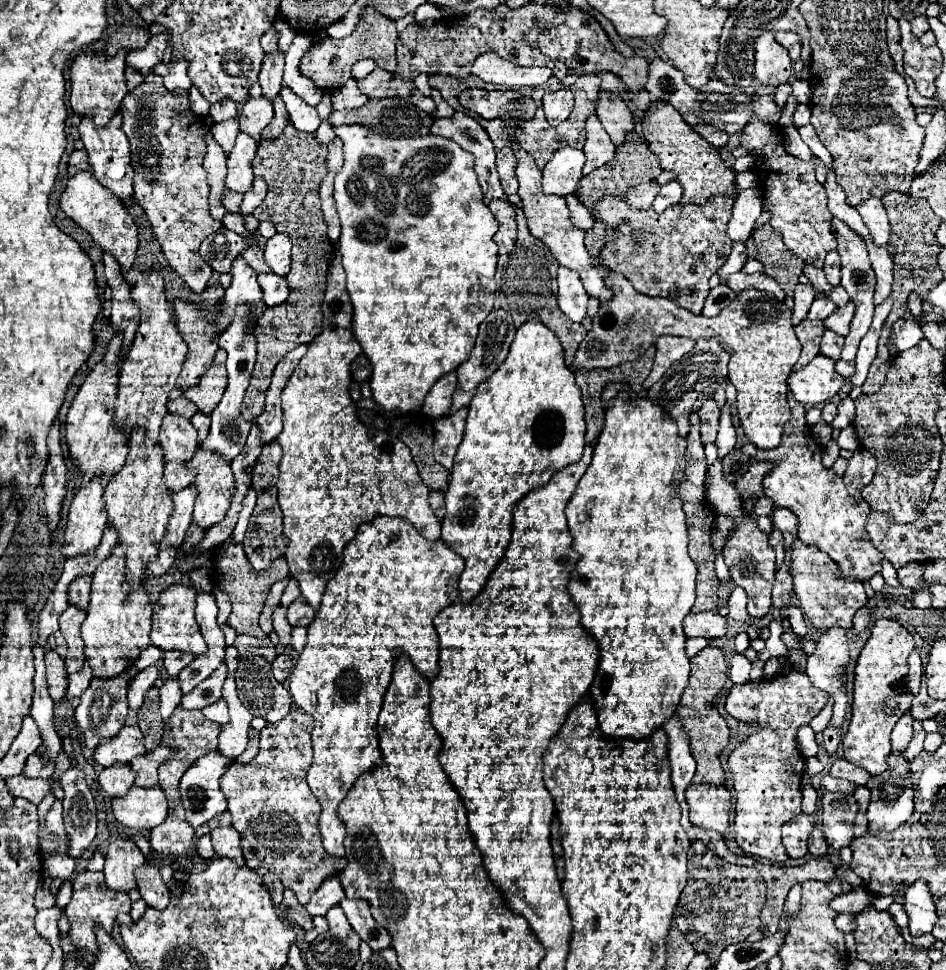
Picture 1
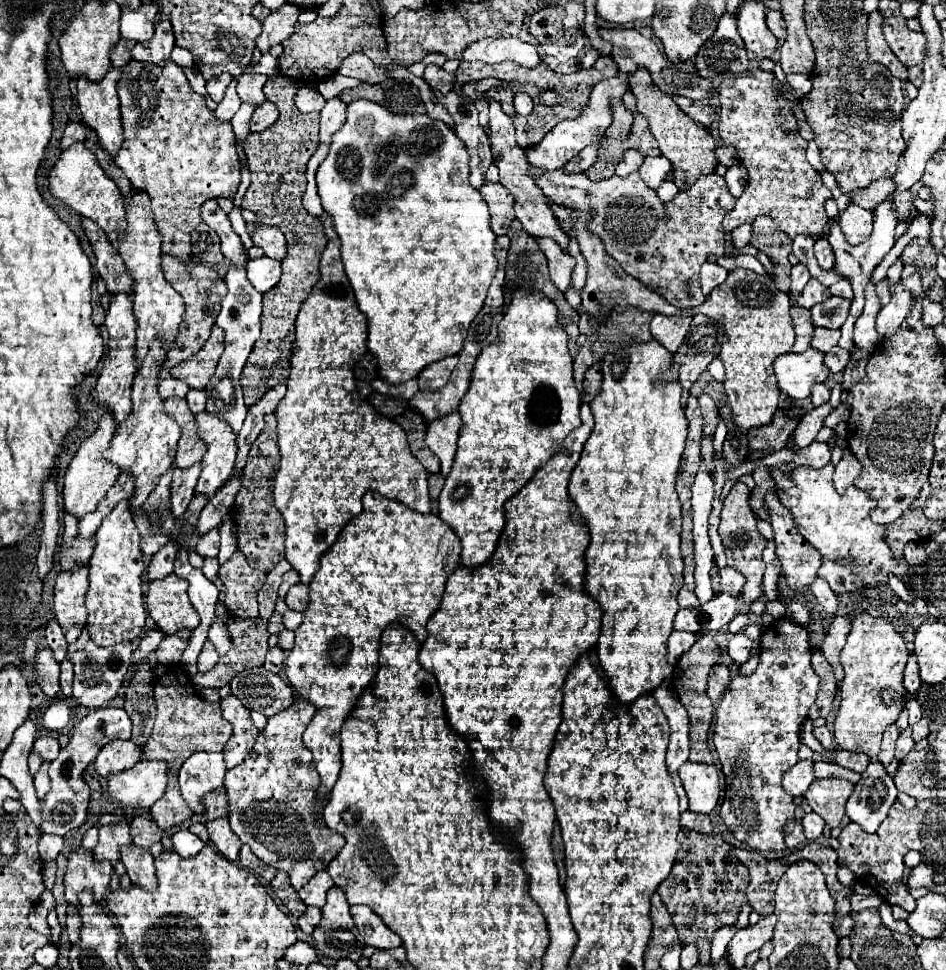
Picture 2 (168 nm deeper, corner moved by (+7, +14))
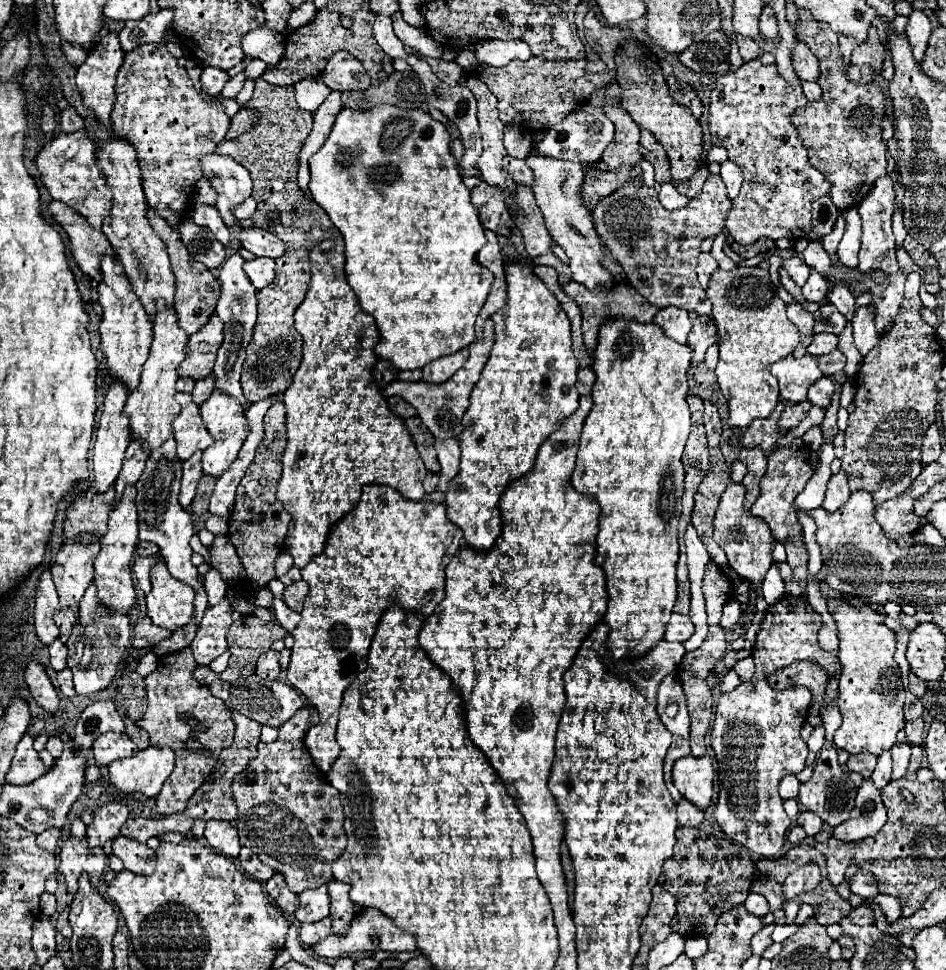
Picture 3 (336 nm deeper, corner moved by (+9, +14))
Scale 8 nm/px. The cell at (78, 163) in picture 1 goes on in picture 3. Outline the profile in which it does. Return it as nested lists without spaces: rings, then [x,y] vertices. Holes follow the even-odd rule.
[[[67,108],[61,112],[61,130],[65,134],[73,134],[77,130],[83,130],[83,118],[77,114],[75,108]]]

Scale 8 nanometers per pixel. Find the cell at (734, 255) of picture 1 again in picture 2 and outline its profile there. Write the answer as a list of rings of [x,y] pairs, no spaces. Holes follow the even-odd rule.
[[[759,68],[747,70],[735,78],[727,78],[719,86],[719,136],[725,146],[737,150],[739,162],[749,172],[749,182],[735,208],[723,218],[725,232],[741,224],[751,224],[757,216],[771,216],[779,230],[789,238],[799,234],[817,238],[827,224],[825,200],[831,192],[821,182],[819,172],[807,162],[807,142],[797,134],[797,120],[785,98],[783,86],[775,82],[773,72]]]

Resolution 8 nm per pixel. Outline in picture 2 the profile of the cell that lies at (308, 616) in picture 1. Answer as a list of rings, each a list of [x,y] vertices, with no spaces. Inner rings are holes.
[[[299,582],[299,584],[291,586],[289,592],[287,592],[287,596],[285,596],[285,602],[287,602],[287,606],[291,610],[303,612],[307,608],[307,604],[309,604],[309,588],[307,588],[307,584]]]

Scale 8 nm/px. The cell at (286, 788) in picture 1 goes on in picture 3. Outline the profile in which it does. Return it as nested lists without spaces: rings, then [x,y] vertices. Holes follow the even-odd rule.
[[[311,706],[299,708],[279,726],[279,738],[275,742],[259,742],[257,756],[231,784],[239,810],[239,818],[233,824],[239,830],[241,844],[251,848],[263,864],[281,872],[295,894],[329,882],[331,862],[345,852],[347,844],[339,790],[327,782],[303,744],[311,726],[311,712]],[[249,776],[251,782],[247,780]]]

